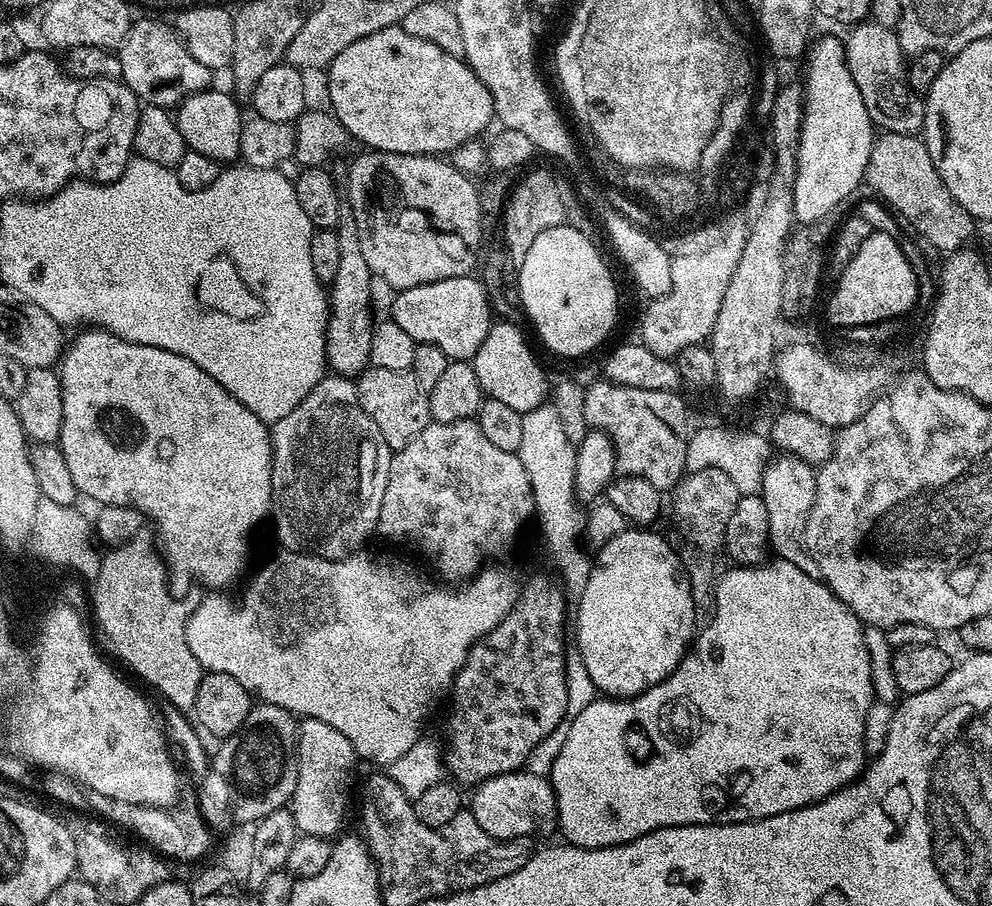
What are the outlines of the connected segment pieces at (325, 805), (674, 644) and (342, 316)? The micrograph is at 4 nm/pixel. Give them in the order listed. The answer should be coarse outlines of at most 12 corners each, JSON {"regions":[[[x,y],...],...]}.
{"regions":[[[299,721],[290,807],[303,835],[335,837],[358,757],[346,734]],[[625,530],[574,608],[597,693],[680,665],[698,613],[671,543]],[[351,207],[335,229],[342,259],[328,297],[327,367],[370,364],[374,277]]]}

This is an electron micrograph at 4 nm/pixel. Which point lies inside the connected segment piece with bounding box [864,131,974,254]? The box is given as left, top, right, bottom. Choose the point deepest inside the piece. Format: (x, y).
(900, 170)

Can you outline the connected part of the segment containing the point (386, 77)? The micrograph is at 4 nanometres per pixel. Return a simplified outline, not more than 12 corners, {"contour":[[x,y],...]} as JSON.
{"contour":[[403,26],[326,74],[368,150],[451,154],[494,120],[461,57]]}

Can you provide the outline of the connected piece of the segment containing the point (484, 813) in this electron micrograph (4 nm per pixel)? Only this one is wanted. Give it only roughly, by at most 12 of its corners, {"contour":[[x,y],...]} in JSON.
{"contour":[[507,772],[475,785],[470,811],[494,838],[557,831],[547,775]]}

